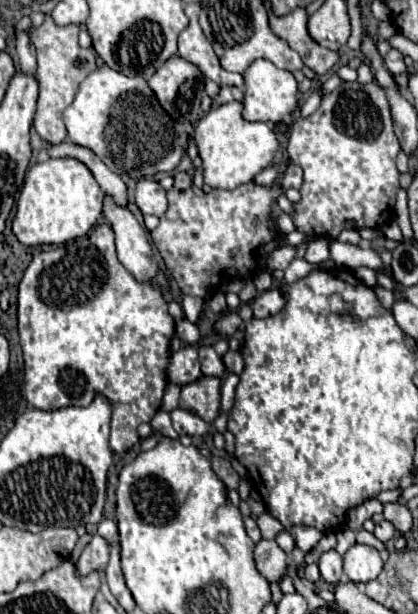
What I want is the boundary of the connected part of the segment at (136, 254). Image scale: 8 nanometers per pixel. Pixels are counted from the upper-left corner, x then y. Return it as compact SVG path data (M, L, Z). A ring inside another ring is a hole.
M110 196L104 198L104 216L110 220L112 230L116 234L116 250L118 260L126 266L126 270L138 280L138 282L150 282L158 286L156 272L158 264L152 258L152 248L148 242L148 236L144 228L138 224L138 220L132 216L130 210L114 206L114 200Z

